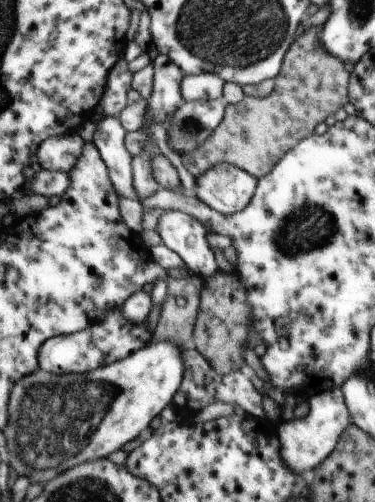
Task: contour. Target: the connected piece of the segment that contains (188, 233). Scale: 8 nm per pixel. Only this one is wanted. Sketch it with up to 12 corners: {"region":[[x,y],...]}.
{"region":[[163,211],[155,230],[161,243],[203,279],[218,270],[192,216]]}

